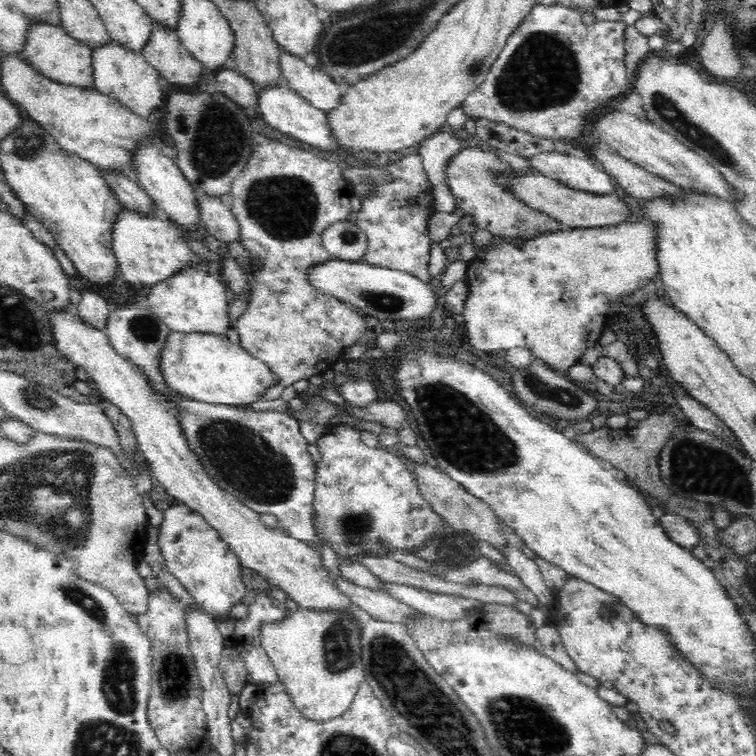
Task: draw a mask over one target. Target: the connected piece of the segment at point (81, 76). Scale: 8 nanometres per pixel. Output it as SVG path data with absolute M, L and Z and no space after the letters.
M42 21L30 25L21 55L40 75L53 82L78 88L94 88L92 52L92 49L70 36L61 24L52 25Z

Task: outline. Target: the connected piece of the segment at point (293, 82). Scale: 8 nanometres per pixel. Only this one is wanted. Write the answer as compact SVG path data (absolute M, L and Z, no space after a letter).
M290 52L280 54L280 69L284 84L308 100L312 107L330 112L340 104L344 87L318 68L312 68Z

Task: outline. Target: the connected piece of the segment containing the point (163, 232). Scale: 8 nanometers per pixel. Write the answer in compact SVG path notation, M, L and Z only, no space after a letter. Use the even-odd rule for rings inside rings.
M122 207L112 229L112 248L119 262L122 282L155 285L190 265L206 268L207 263L184 241L182 233L162 214L138 213Z

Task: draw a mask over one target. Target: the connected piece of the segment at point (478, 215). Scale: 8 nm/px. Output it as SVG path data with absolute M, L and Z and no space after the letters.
M465 144L460 152L449 158L446 181L456 197L461 213L474 216L477 228L488 230L492 236L500 236L505 240L517 238L519 241L525 241L543 232L560 230L561 224L557 220L522 203L518 197L495 181L498 173L509 175L515 172L508 163L498 159L494 153L483 151L474 144Z

